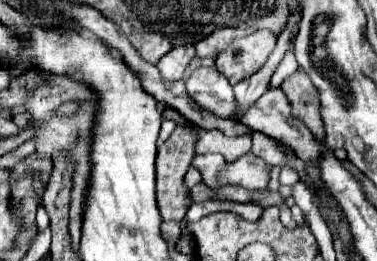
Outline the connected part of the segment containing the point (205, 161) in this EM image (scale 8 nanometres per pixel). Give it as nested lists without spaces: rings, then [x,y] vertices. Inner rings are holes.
[[[207,152],[197,154],[191,166],[201,172],[203,184],[213,190],[223,186],[241,186],[245,190],[263,192],[269,182],[269,166],[253,154],[245,154],[237,162],[225,164],[221,154]]]

